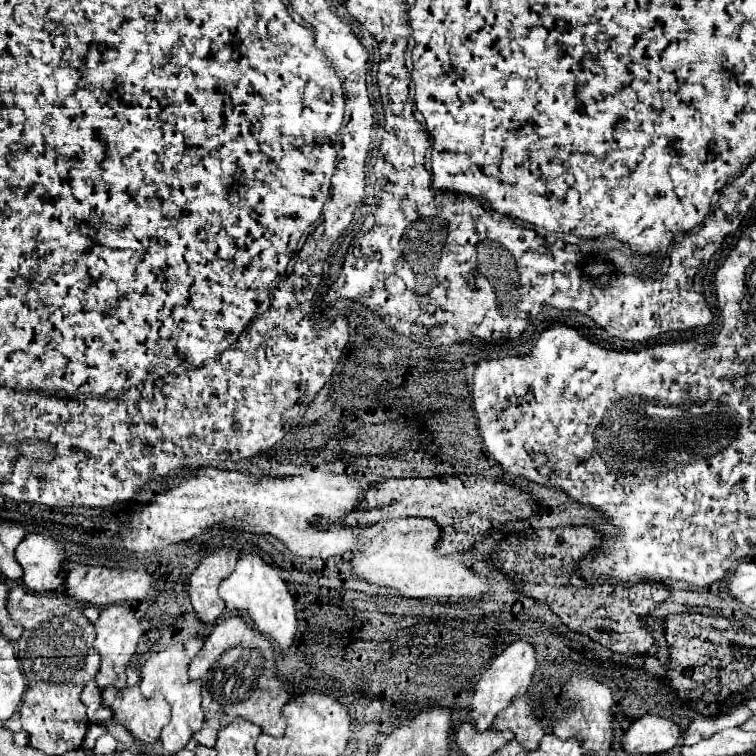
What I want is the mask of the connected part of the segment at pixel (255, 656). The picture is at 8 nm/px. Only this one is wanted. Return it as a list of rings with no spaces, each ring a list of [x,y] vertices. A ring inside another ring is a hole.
[[[231,616],[217,624],[189,664],[189,678],[201,680],[203,684],[204,722],[193,738],[199,744],[214,747],[219,728],[227,726],[235,718],[245,718],[261,726],[263,734],[283,736],[285,720],[281,710],[289,702],[289,684],[275,676],[273,664],[275,648],[271,640],[245,622],[245,618]]]

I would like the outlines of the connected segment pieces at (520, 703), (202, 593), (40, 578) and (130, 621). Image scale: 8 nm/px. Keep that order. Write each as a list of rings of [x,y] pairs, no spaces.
[[[519,696],[509,708],[505,708],[493,722],[493,730],[511,730],[515,734],[515,740],[525,750],[535,750],[545,736],[543,728],[539,726],[537,718],[531,714],[529,696]]]
[[[221,548],[213,554],[205,554],[197,570],[191,574],[189,596],[195,614],[203,624],[213,624],[225,612],[225,604],[219,598],[217,588],[221,580],[225,580],[225,576],[233,572],[237,554],[239,554],[237,550],[229,550],[229,548]]]
[[[27,534],[15,548],[15,558],[23,568],[21,584],[31,592],[55,592],[63,580],[63,544],[41,534]]]
[[[107,606],[101,610],[99,620],[95,622],[95,630],[97,630],[97,638],[95,638],[95,650],[101,656],[101,668],[99,674],[95,676],[95,684],[99,690],[107,688],[107,686],[115,686],[117,690],[125,688],[125,668],[131,660],[131,656],[135,654],[139,636],[141,636],[141,626],[137,622],[137,618],[133,616],[133,610],[127,606]]]

